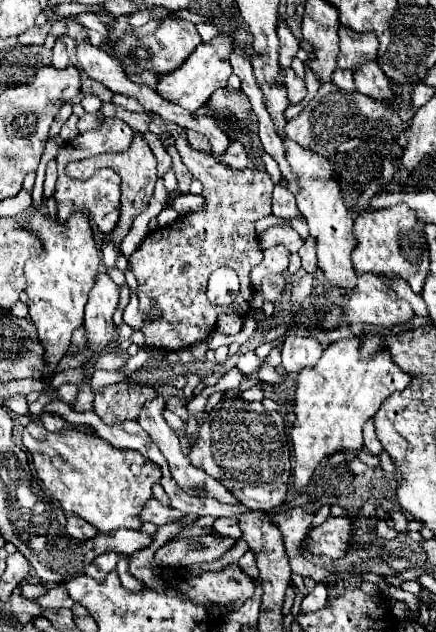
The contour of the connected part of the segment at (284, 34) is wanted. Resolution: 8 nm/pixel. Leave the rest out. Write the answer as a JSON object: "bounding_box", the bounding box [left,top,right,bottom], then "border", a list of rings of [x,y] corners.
{"bounding_box":[277,19,298,67],"border":[[[280,19],[280,25],[277,27],[278,37],[280,37],[280,65],[282,67],[290,67],[290,63],[292,63],[292,57],[296,55],[296,51],[298,51],[298,39],[292,35],[292,31],[290,31],[290,25],[284,21],[284,19]]]}

